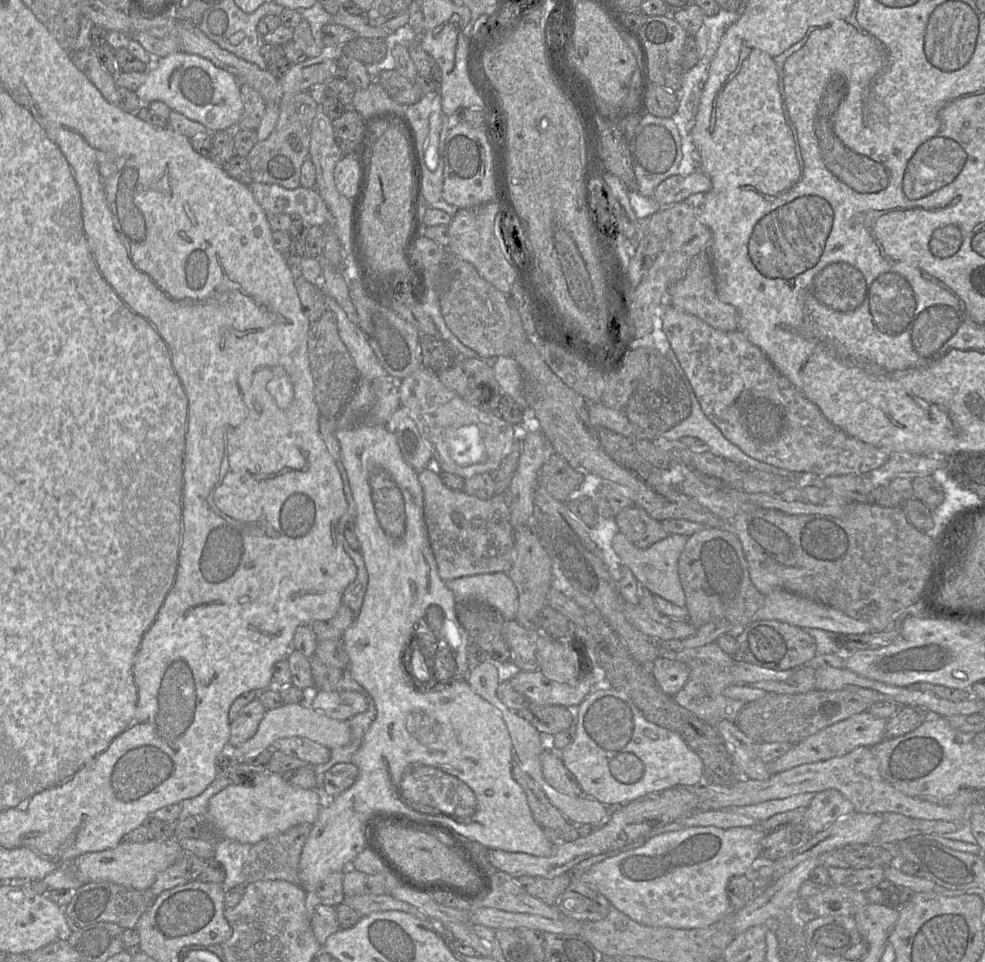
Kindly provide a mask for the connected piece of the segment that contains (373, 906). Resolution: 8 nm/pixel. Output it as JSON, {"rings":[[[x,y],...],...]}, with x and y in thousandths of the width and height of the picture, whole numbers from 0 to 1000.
{"rings":[[[396,929],[350,931],[348,939],[355,942],[368,953],[379,948],[402,946],[419,951],[426,956],[436,956],[439,954],[426,945],[401,935]]]}

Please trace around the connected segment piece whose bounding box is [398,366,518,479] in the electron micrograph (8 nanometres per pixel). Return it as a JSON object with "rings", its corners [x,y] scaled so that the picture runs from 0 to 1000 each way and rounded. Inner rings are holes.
{"rings":[[[428,380],[415,391],[411,392],[408,395],[405,395],[404,398],[405,415],[407,422],[412,425],[412,428],[414,429],[415,433],[421,439],[429,455],[438,464],[439,475],[442,479],[444,479],[448,489],[451,491],[463,493],[469,496],[470,498],[477,497],[483,493],[503,492],[511,477],[519,470],[522,459],[526,457],[526,445],[524,445],[517,439],[513,438],[505,428],[492,428],[484,425],[483,423],[471,417],[464,409],[451,401],[449,397],[446,395],[444,388],[434,381]]]}

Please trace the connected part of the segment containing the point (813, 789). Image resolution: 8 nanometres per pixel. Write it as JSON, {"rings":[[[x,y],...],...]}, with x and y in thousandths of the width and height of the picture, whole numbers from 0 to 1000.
{"rings":[[[879,775],[871,777],[855,787],[815,794],[785,805],[779,811],[753,809],[737,818],[718,817],[713,811],[710,815],[701,818],[701,821],[710,828],[710,843],[766,837],[781,832],[797,831],[814,824],[830,824],[841,820],[852,822],[865,834],[868,844],[873,845],[897,846],[909,844],[930,851],[966,853],[979,851],[979,846],[982,843],[980,838],[953,837],[915,824],[895,808],[891,793],[884,782],[884,777]]]}

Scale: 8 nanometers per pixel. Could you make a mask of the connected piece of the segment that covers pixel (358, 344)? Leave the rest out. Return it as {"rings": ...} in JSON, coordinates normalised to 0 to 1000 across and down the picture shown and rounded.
{"rings":[[[332,306],[331,320],[341,328],[344,350],[353,363],[365,392],[378,396],[393,391],[393,386],[385,377],[369,344],[353,331],[342,313]]]}

